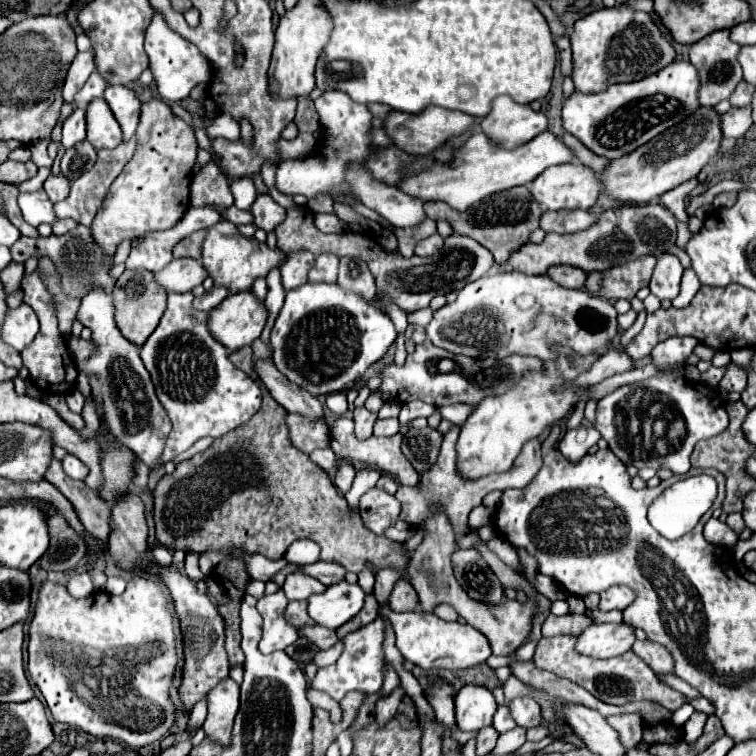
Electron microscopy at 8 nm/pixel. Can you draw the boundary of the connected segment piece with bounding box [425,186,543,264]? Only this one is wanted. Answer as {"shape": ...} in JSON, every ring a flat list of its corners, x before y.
{"shape":[[517,186,499,194,491,194,485,200,467,208,465,212,457,212,449,208,449,204,445,202,425,202,425,212,433,220,441,220,441,218,447,220,453,226,453,230,459,232,461,236,469,236,477,240,493,254,497,264,505,264,505,260,509,260,509,256,517,248,529,242,529,234,539,228,539,218,543,214,541,206,531,198,527,186]]}

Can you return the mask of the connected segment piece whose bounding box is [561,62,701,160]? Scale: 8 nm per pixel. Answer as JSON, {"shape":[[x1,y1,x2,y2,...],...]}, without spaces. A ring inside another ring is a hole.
{"shape":[[673,62,639,82,613,84,599,94,573,92,563,100,563,128,595,154,615,160,643,146,663,130,683,122,699,108,699,76,691,62]]}

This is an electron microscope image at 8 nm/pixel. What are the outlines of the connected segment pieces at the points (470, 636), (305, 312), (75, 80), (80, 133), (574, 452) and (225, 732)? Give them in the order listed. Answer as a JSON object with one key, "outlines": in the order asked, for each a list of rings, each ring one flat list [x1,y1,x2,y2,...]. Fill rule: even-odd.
{"outlines":[[[383,604,381,614,391,622,395,630,399,652,405,656,405,660,421,666,423,670,469,668,469,666,485,662,491,656,489,640,469,624,445,622,437,618,433,612,401,612,399,614,399,612,393,612,389,604]],[[305,282,287,292,271,330,273,362,281,374,303,390,315,396,331,394,359,382,365,370,387,354,395,338,397,330,391,318,373,302,361,300,357,292,349,292,337,282]],[[79,52,75,56,75,60,71,62,71,68,69,68,65,84,63,84,63,100,67,104,71,104,75,100,75,94,83,88,83,84,87,82,87,78,91,76,93,70,95,70,93,52]],[[75,108,73,114,63,122,61,144,65,148,71,148,73,144,81,142,86,138,86,111,81,108]],[[579,426,579,428,569,430,569,432,559,440,559,450,561,450,561,454,563,454,565,458,577,462,577,460,581,460,581,458,587,454,587,450,589,450,593,444,597,444,599,438,601,438,601,436,599,436,599,432,597,432,595,428,583,428,583,426]],[[227,678,207,694,207,702,209,712,203,730,207,738,219,740,223,744,223,740,231,738,231,726,239,708,239,686,231,678]]]}

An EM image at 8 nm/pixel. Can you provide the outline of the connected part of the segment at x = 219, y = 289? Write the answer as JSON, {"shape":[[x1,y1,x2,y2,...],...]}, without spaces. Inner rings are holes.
{"shape":[[213,286,209,292,205,292,201,298,193,300,193,306,205,312,211,312,213,308,217,308,225,298,229,296,229,290,225,286]]}

